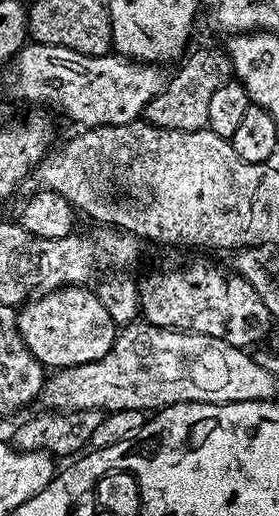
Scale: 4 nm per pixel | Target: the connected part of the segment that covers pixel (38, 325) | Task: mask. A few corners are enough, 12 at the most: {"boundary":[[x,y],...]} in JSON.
{"boundary":[[55,288],[17,309],[50,370],[94,362],[116,326],[97,291]]}

